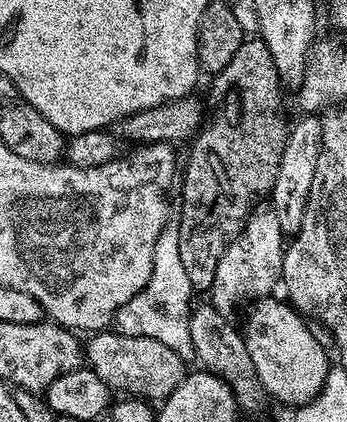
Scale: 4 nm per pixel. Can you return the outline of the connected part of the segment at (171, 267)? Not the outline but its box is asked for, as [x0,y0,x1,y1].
[114,234,192,349]

